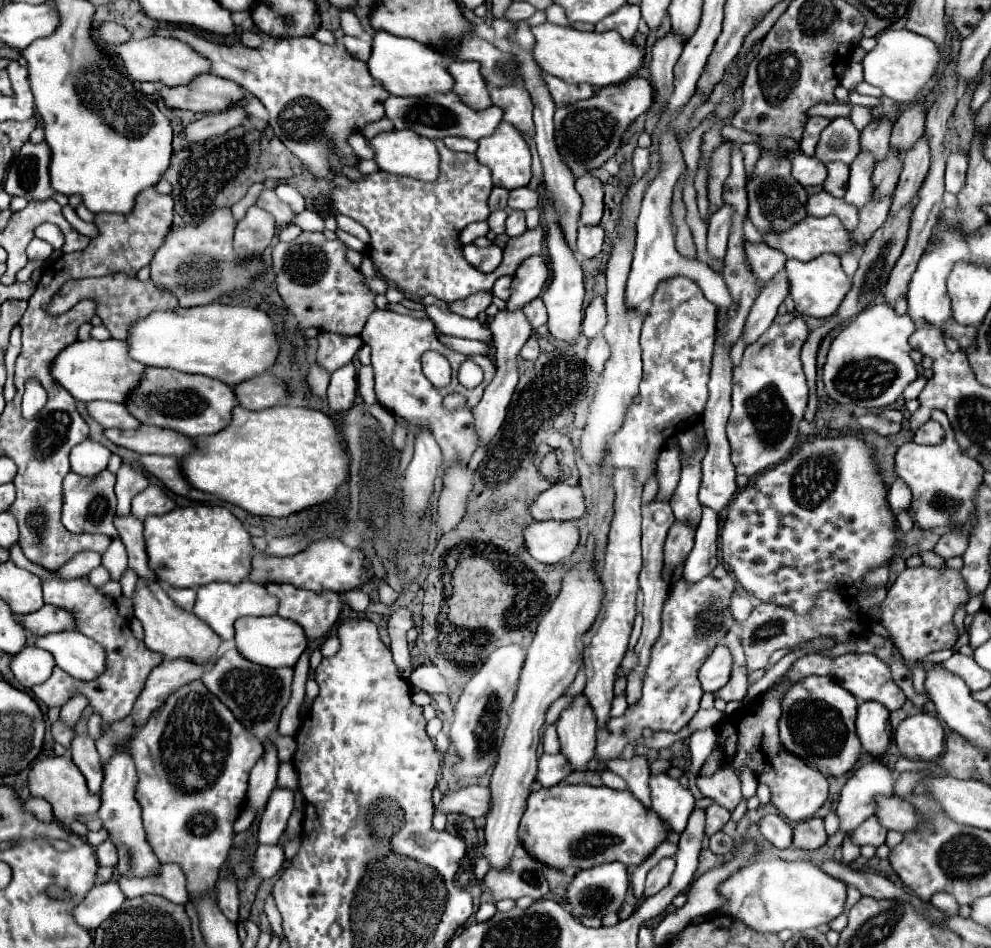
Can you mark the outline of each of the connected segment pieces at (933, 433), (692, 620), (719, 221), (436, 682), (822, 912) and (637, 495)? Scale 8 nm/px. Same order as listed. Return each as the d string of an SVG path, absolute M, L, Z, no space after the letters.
M927 420L923 428L919 428L913 436L915 444L927 444L927 446L941 444L941 440L943 440L943 428L935 420Z
M711 574L701 582L691 584L685 578L679 578L673 584L663 604L661 634L651 648L649 666L645 670L643 696L635 706L629 706L623 716L613 718L607 730L597 732L595 754L599 758L619 758L629 744L635 746L641 740L643 728L651 728L653 732L679 732L695 716L703 696L697 672L715 646L723 644L725 634L735 624L729 606L731 592Z
M721 206L709 220L707 228L707 254L711 260L723 260L727 248L727 230L731 226L731 208Z
M423 664L421 668L417 668L417 670L411 672L411 678L409 680L411 680L413 686L417 686L417 688L429 692L429 694L437 692L437 694L445 694L447 696L445 678L441 678L441 674L439 674L439 670L435 666L425 666Z
M755 860L743 872L727 878L719 892L729 900L723 910L757 932L781 932L783 928L799 932L825 926L843 914L847 900L847 886L841 880L803 860Z
M617 468L613 472L613 488L615 488L615 500L613 500L613 520L609 528L607 538L607 550L601 570L601 580L605 586L605 598L603 608L593 624L593 628L585 634L585 650L583 650L583 662L587 672L587 684L585 684L585 698L589 700L597 728L605 728L611 720L611 702L613 702L613 682L617 668L627 652L633 618L635 618L635 594L637 594L637 576L641 572L641 490L631 482L631 474L627 470Z

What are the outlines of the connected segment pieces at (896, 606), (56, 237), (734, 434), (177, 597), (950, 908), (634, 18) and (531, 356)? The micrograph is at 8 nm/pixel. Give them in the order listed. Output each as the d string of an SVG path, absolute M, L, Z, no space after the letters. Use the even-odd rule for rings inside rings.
M925 564L917 568L905 568L887 590L887 598L881 602L879 608L879 624L887 628L889 640L901 650L901 656L909 662L909 670L913 674L913 686L917 692L926 693L924 688L926 672L912 667L913 662L923 660L931 652L955 646L959 638L959 630L953 624L953 616L957 608L967 606L969 598L971 594L961 572L949 566L941 570Z
M39 224L35 228L35 236L49 242L55 250L59 250L63 246L63 234L55 224Z
M795 316L789 324L771 328L753 344L747 346L743 360L733 368L731 416L727 422L727 438L731 444L731 462L737 474L755 476L783 462L799 438L799 422L807 408L807 382L799 352L807 340L805 322Z
M170 588L167 591L170 598L186 611L192 611L196 600L196 591L190 588Z
M943 892L935 894L935 896L931 898L931 904L933 904L935 908L939 908L941 912L945 912L945 914L959 916L959 904L957 904L949 894L943 894Z
M621 6L617 12L613 12L611 16L603 18L601 22L595 24L595 32L607 32L607 30L615 30L619 32L625 40L633 40L635 32L637 32L637 24L641 20L641 12L639 6Z
M531 336L527 342L525 342L525 346L521 348L521 356L525 358L525 360L537 360L537 356L539 356L539 344L537 344L537 340Z

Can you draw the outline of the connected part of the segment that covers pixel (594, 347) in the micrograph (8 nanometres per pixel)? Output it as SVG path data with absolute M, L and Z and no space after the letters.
M603 338L589 340L589 348L587 348L587 356L585 356L585 366L589 370L593 370L593 372L601 372L605 360L607 360L607 342L603 342Z

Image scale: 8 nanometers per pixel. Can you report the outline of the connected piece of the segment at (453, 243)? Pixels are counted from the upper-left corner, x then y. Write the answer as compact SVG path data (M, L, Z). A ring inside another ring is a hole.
M441 140L435 142L441 154L441 174L435 182L395 176L389 172L375 172L365 176L363 182L353 182L347 188L333 188L335 208L363 224L371 234L371 250L375 270L383 278L395 282L405 292L419 296L437 296L439 300L453 302L467 298L479 290L491 290L493 282L503 275L515 274L517 262L543 250L543 228L537 224L525 234L511 238L503 249L499 267L491 272L479 272L463 258L459 250L459 232L477 220L487 218L487 198L493 190L491 170L477 162L475 154L451 152Z

